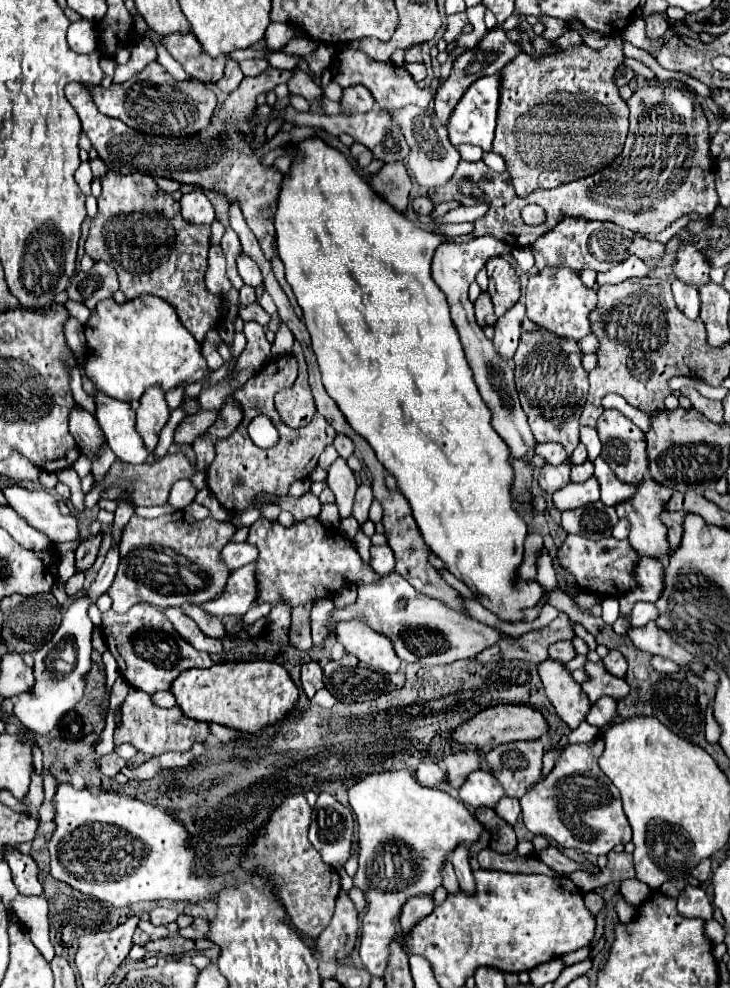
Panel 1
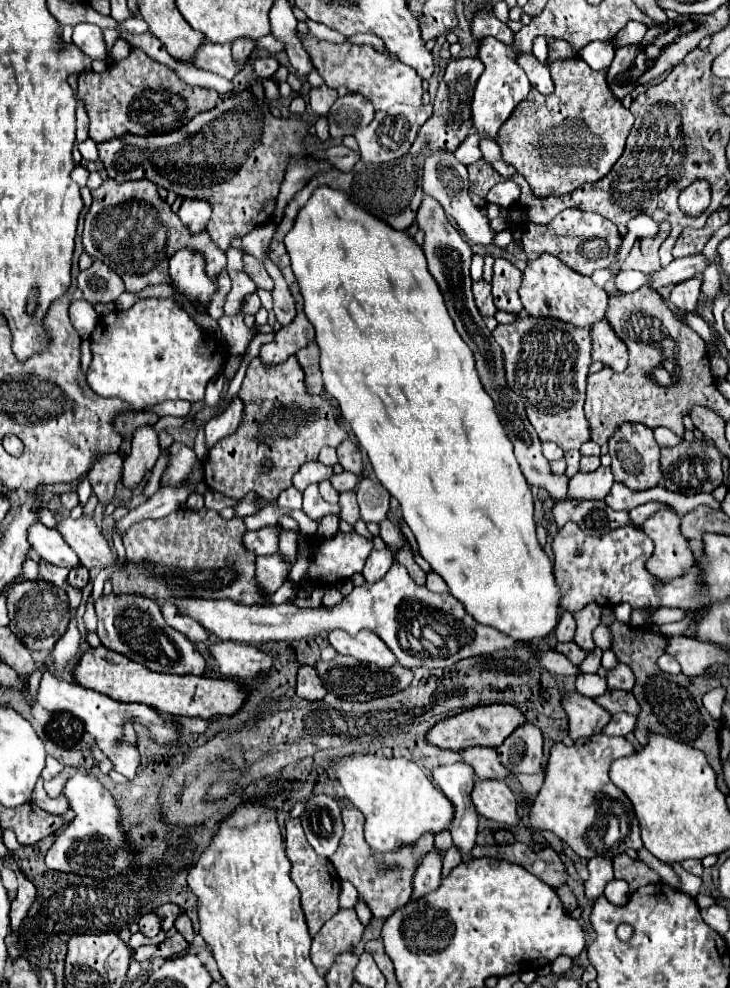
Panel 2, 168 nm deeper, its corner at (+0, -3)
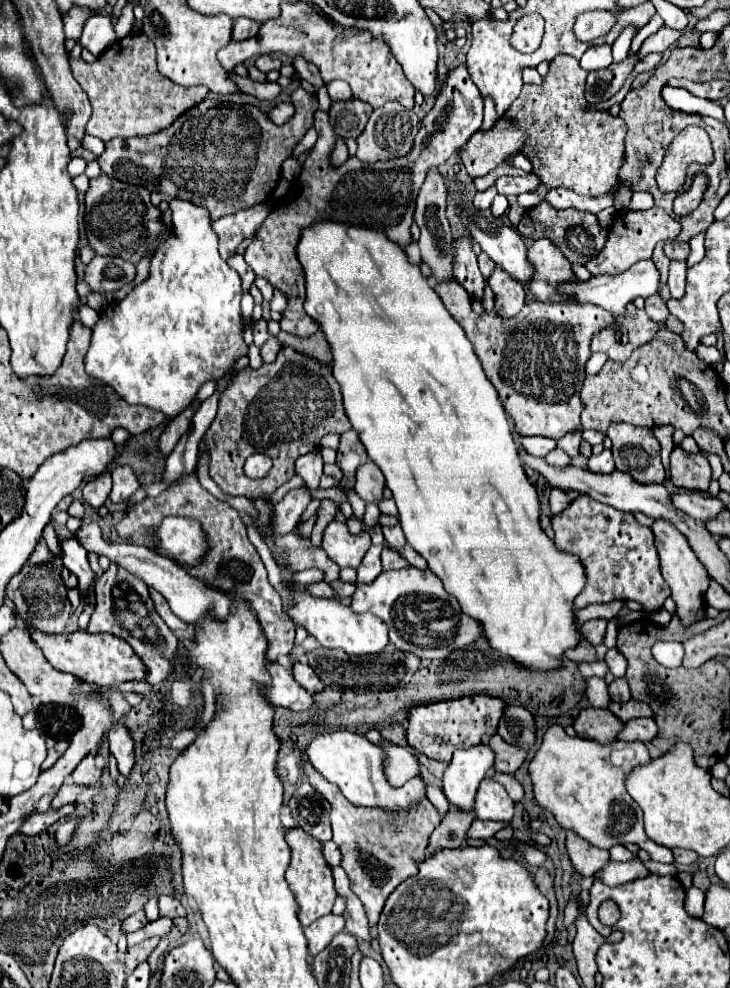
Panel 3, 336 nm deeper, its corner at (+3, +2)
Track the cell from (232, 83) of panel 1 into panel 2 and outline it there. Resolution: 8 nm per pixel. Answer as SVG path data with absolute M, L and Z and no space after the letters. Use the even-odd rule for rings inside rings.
M238 39L238 43L232 43L232 59L238 65L246 65L248 57L252 55L254 43L250 43L250 39Z

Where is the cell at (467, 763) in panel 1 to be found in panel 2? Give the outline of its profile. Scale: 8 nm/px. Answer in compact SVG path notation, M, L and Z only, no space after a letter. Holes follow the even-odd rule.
M470 747L460 753L462 763L474 769L476 779L504 779L508 771L502 767L496 749L492 747Z

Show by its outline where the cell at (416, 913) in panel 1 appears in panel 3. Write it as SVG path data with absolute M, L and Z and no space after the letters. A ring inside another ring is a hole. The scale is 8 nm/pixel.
M455 806L443 816L441 824L435 828L435 832L429 838L429 854L435 854L435 850L441 848L459 848L465 842L465 834L473 822L473 812L463 812Z

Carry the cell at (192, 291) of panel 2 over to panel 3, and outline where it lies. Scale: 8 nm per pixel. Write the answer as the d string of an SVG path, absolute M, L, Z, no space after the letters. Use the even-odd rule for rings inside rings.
M169 200L169 208L171 208L171 220L173 220L171 236L155 250L155 254L151 258L151 266L149 266L149 276L141 284L137 284L121 302L117 302L115 306L105 308L105 312L99 314L99 320L93 326L91 346L89 346L87 356L85 356L85 370L87 370L87 374L91 374L91 376L107 382L111 388L115 388L115 392L119 392L119 396L125 402L141 404L141 406L147 406L151 410L159 410L165 416L177 416L179 412L183 412L195 400L199 388L207 380L223 378L223 374L233 366L233 362L237 362L239 358L243 358L247 354L247 344L243 342L243 318L241 318L241 306L239 306L241 304L241 278L219 256L219 248L217 248L219 238L217 238L215 230L211 228L211 218L207 214L207 208L195 206L195 204L185 202L185 200Z

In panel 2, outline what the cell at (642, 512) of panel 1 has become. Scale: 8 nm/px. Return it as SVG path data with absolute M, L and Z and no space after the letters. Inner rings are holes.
M662 509L650 515L642 525L642 531L654 541L654 553L646 561L646 569L660 579L684 575L696 563L694 553L678 531L678 523L680 515L676 511Z

